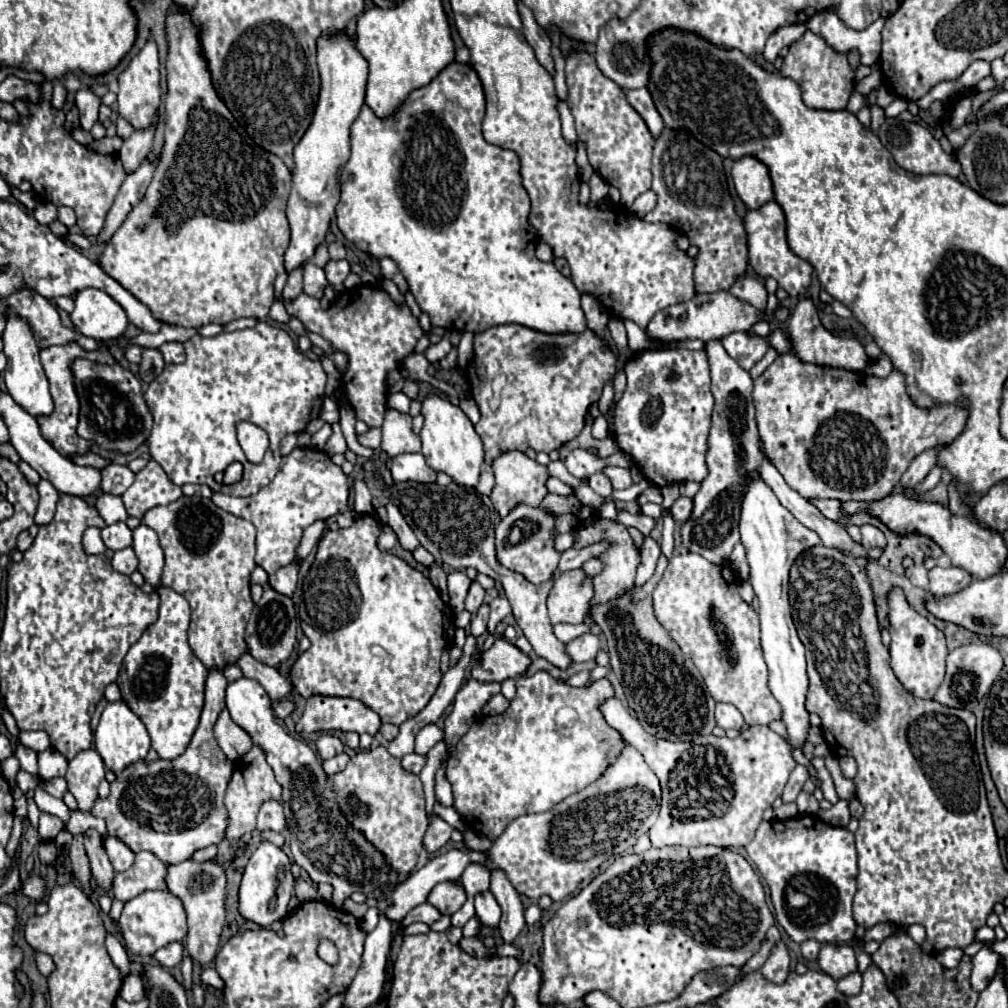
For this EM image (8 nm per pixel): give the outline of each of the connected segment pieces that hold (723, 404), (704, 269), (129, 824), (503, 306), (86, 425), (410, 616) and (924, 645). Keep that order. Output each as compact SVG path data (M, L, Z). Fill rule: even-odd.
M721 341L705 343L705 353L711 369L711 393L715 397L707 453L709 477L701 481L701 491L693 497L693 513L681 527L681 539L689 551L703 555L707 561L727 563L735 543L739 543L739 513L745 481L749 473L759 471L761 449L757 441L755 407L751 401L751 375L727 355Z
M663 127L653 147L653 191L657 193L657 205L643 219L671 225L699 249L693 269L697 293L727 291L747 271L747 235L729 195L723 157L689 135L689 131ZM697 193L715 193L715 197Z
M209 671L201 721L183 755L173 761L133 763L111 783L109 797L97 799L91 815L105 819L107 837L121 839L133 853L151 851L167 865L187 861L195 851L225 839L227 809L223 797L233 775L233 761L225 757L213 735L213 725L225 709L225 687L225 675Z
M457 61L449 63L429 85L413 89L407 99L391 113L389 117L381 119L377 117L369 105L363 105L357 121L351 127L351 157L345 163L341 171L341 199L337 205L337 225L341 233L359 249L365 251L377 259L389 257L397 263L399 271L407 279L411 293L421 307L423 313L429 315L433 327L443 327L447 331L471 331L471 333L481 333L489 327L497 325L509 325L509 323L519 323L543 333L581 333L587 329L585 315L581 311L581 293L575 289L573 281L563 277L553 263L543 263L535 257L535 247L539 243L537 233L533 231L529 223L529 211L531 211L531 201L529 195L521 183L521 173L519 173L519 157L515 151L495 147L487 143L481 135L481 121L485 115L485 95L483 87L479 81L477 71L471 65L461 65Z
M75 359L73 365L75 387L81 401L81 415L79 415L79 437L95 441L95 445L115 451L115 453L133 453L141 445L147 443L153 415L147 407L141 391L139 379L123 369L121 365L101 365L87 359Z
M359 515L355 519L355 523L347 529L337 529L337 531L327 531L317 547L317 555L315 561L309 569L309 575L303 581L303 601L305 601L305 609L307 609L307 623L303 623L303 633L307 635L307 639L311 641L311 647L299 655L299 659L295 661L293 669L291 669L291 683L297 687L297 693L303 697L311 697L311 695L337 695L337 697L351 697L361 701L363 705L367 705L369 709L373 709L383 723L393 723L393 725L401 725L403 721L407 721L409 717L417 715L433 697L439 681L441 681L441 671L439 671L439 659L443 649L447 647L447 629L445 629L445 605L437 593L437 589L433 587L433 583L429 581L429 577L425 577L421 571L409 567L403 559L379 551L377 547L377 537L379 537L379 523L373 515Z
M893 587L893 591L887 597L887 607L889 607L887 631L891 633L891 645L889 645L891 669L895 671L897 679L909 693L913 693L919 699L933 699L935 691L939 689L945 677L945 657L947 657L945 635L927 617L919 615L909 605L901 587Z

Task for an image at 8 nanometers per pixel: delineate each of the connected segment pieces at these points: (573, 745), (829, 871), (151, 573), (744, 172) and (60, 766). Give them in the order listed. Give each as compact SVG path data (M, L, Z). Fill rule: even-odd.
M539 671L539 673L535 673L533 677L519 677L519 679L515 681L515 685L517 685L517 695L515 695L515 699L511 701L509 709L507 709L505 713L501 713L501 715L495 715L495 717L481 717L481 719L477 719L477 721L469 727L469 731L459 739L459 743L457 743L457 747L455 747L455 753L453 753L451 759L447 761L447 779L449 779L451 787L453 787L453 799L455 799L453 807L455 807L455 811L461 815L461 819L465 821L465 825L467 825L471 831L483 833L483 835L489 837L489 839L499 837L499 835L503 833L503 829L505 829L515 817L525 815L525 813L549 811L549 809L553 809L557 803L561 803L565 797L569 797L569 795L573 795L573 793L585 789L587 785L591 785L595 779L599 779L599 777L603 775L603 771L605 771L605 767L609 767L609 763L615 763L617 755L621 753L621 747L627 745L625 739L621 739L621 733L619 733L619 731L613 731L613 727L609 727L609 725L605 723L605 717L601 715L601 709L599 709L605 699L609 699L609 697L615 695L615 689L613 689L613 685L611 685L607 679L599 679L599 681L591 683L589 687L571 687L571 685L567 685L565 681L553 679L549 673Z
M801 815L787 821L773 819L759 825L753 841L745 849L769 885L777 923L789 933L793 941L801 943L807 939L817 939L819 943L841 945L853 939L857 929L851 915L853 895L857 891L857 851L851 831L845 827L831 827L815 815Z
M147 525L135 527L131 547L139 559L139 573L145 577L147 583L159 587L163 571L163 549L159 545L157 533Z
M737 159L733 163L731 175L735 181L735 189L747 209L757 209L773 199L773 183L769 177L769 169L759 159Z
M49 747L39 753L39 777L43 779L63 777L65 771L67 771L67 759L57 749Z

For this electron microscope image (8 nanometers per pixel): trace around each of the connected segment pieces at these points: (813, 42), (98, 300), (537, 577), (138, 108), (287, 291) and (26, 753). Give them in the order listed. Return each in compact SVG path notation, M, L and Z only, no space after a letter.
M807 31L801 41L793 43L789 47L787 57L783 59L781 73L789 79L793 79L801 87L803 103L813 109L845 109L849 95L855 87L855 71L847 63L847 55L833 51L821 37Z
M87 287L75 297L71 321L79 333L93 339L117 339L127 329L127 315L123 307L105 291Z
M527 505L515 507L495 529L497 561L515 573L521 573L531 583L543 583L551 577L557 567L559 553L553 549L553 521L555 517L543 509L531 509Z
M147 41L147 45L139 51L137 57L129 63L129 67L119 75L119 91L117 91L117 103L119 103L119 115L125 117L133 129L151 127L159 123L159 105L161 105L161 89L159 89L159 57L157 57L157 45L153 41Z
M297 267L295 271L289 273L289 281L283 289L283 301L285 303L289 303L289 299L297 299L297 295L303 293L303 275L301 273L303 273L301 267Z
M19 743L19 745L15 747L15 757L19 759L21 769L37 775L37 753L35 753L33 749L29 749L29 747L25 747L25 745Z

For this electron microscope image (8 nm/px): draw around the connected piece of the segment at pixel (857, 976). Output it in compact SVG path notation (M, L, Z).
M851 973L851 975L847 975L847 977L837 981L837 989L843 995L857 995L861 991L862 981L861 973Z

